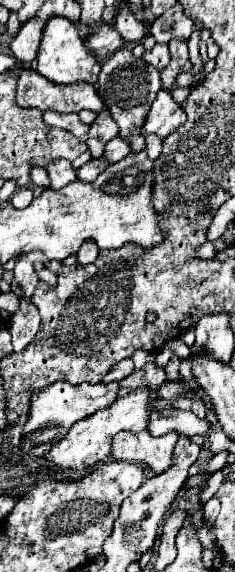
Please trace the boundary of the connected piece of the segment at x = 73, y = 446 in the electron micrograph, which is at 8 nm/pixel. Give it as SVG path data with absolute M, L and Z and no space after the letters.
M144 386L142 390L134 390L128 396L118 398L112 406L108 406L106 410L98 410L96 414L92 414L90 418L84 418L82 422L76 422L68 434L52 446L52 450L46 454L46 458L62 468L74 468L74 470L82 470L88 466L94 466L96 462L104 462L110 456L110 442L114 438L114 434L118 434L120 430L128 430L128 432L140 432L148 428L148 420L150 420L150 412L156 408L156 404L160 402L160 394L152 396L152 392Z

